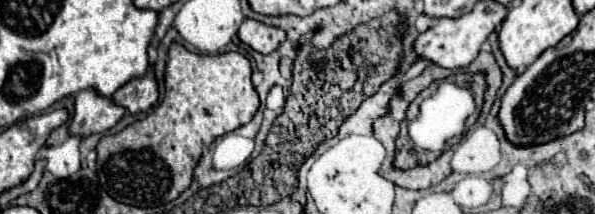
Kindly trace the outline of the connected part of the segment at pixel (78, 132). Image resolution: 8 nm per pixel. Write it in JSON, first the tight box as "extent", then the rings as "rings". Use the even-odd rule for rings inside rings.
{"extent":[69,89,125,137],"rings":[[[91,89],[75,95],[75,113],[69,119],[69,135],[89,137],[93,133],[105,133],[125,115],[125,109],[115,105],[111,99],[97,95]]]}

